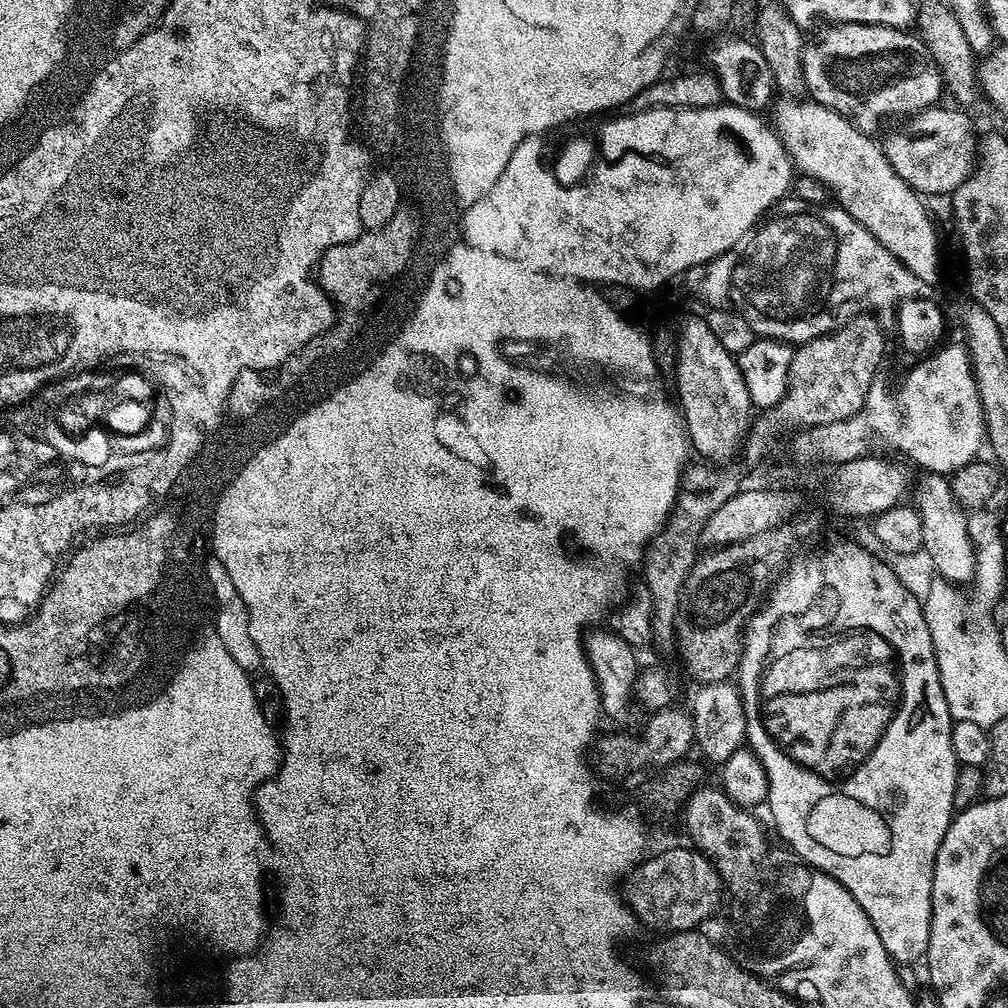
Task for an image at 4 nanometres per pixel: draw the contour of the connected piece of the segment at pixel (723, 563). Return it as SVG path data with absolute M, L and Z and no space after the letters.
M733 544L725 548L708 550L697 559L695 566L684 583L680 609L676 615L676 639L678 653L684 659L690 675L700 684L713 684L719 680L728 680L739 669L740 658L744 655L744 633L749 620L756 615L752 608L752 572L748 572L748 560L744 560L744 552Z

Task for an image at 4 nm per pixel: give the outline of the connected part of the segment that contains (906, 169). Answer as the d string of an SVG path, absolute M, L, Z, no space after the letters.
M933 106L924 112L917 112L907 121L908 129L905 132L894 133L882 144L898 178L905 180L916 193L925 197L947 197L955 192L962 182L966 182L978 161L978 135L972 129L971 118L964 113L967 111L956 106L940 107Z

